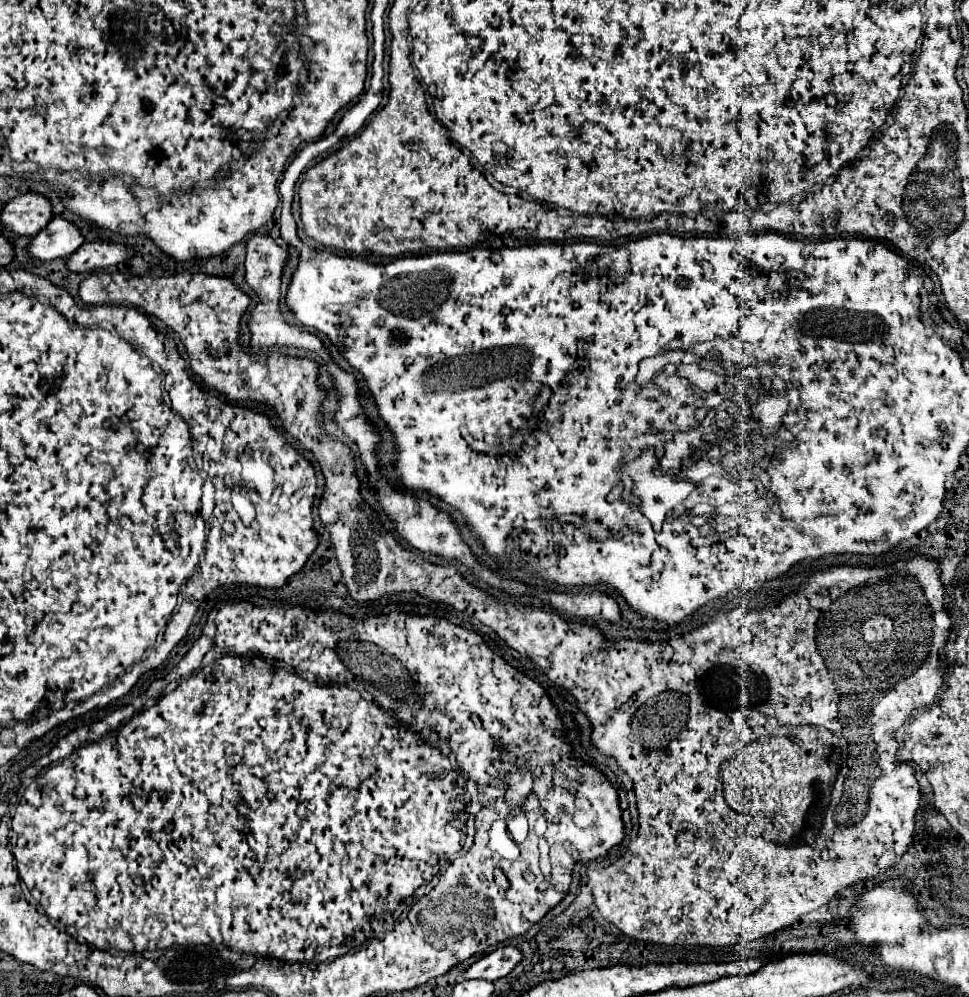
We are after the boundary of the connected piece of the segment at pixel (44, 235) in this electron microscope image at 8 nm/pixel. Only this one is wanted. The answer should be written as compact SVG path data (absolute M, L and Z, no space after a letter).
M54 217L42 231L38 231L32 237L28 245L28 255L40 261L70 257L82 243L84 237L70 221L62 217Z

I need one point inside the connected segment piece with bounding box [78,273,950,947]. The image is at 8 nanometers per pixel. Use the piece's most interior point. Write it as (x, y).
(758, 693)

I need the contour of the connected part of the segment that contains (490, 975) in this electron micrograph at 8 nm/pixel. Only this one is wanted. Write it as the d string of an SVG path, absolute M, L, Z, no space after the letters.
M506 945L506 947L498 947L492 953L484 955L482 959L474 961L466 971L464 971L464 979L484 979L484 981L496 981L500 977L506 977L516 963L522 959L520 949Z

